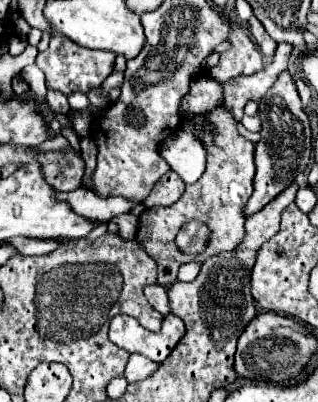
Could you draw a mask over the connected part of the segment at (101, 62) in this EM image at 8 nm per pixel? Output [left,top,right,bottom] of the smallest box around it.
[36,33,116,95]

